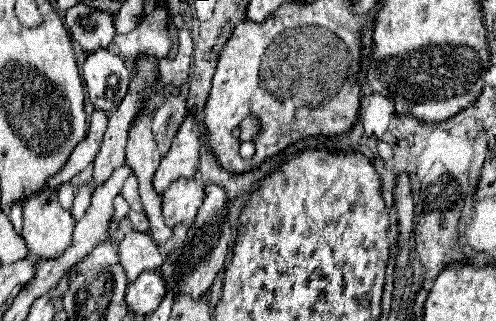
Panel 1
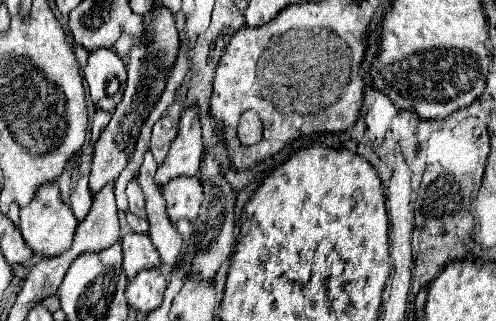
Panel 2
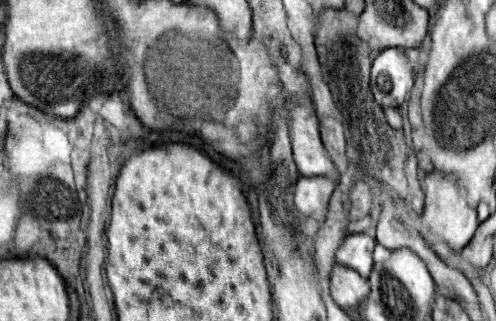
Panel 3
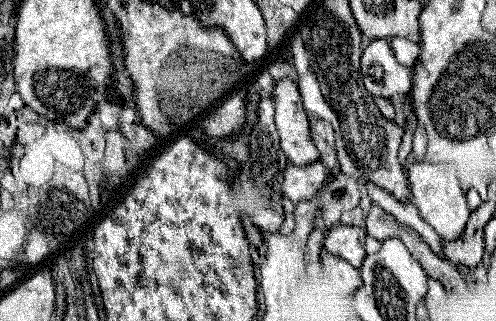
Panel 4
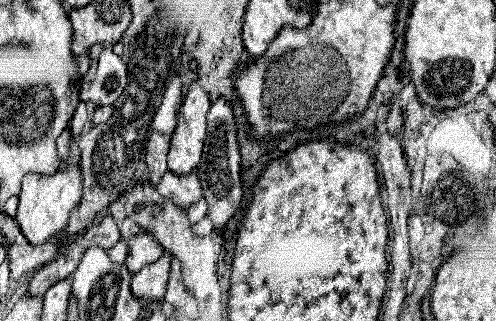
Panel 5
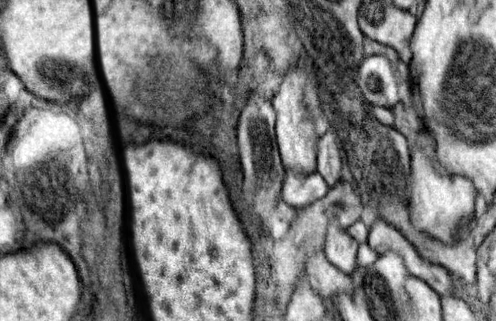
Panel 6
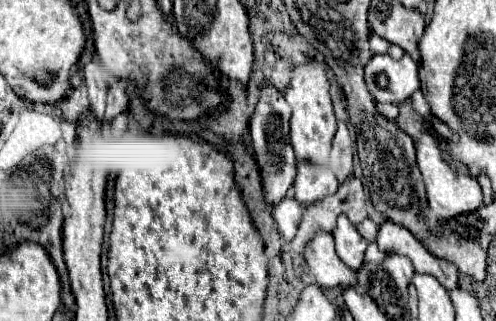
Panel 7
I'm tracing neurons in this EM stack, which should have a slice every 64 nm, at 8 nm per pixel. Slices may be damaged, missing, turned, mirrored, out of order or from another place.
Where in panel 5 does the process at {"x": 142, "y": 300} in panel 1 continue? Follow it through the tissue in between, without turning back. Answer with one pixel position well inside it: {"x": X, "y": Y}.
{"x": 149, "y": 285}

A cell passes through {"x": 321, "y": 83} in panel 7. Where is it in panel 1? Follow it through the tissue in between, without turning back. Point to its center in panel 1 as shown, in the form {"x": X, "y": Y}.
{"x": 181, "y": 162}

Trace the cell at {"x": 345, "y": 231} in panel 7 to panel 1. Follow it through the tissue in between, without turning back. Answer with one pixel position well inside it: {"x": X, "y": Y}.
{"x": 136, "y": 252}

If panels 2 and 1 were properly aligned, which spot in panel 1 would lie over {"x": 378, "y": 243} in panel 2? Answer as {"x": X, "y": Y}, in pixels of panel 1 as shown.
{"x": 378, "y": 243}

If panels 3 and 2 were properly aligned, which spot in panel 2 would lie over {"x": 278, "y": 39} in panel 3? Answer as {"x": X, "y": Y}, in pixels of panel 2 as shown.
{"x": 217, "y": 39}

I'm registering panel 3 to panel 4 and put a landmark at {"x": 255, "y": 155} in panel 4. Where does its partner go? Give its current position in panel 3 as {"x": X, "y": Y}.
{"x": 268, "y": 168}

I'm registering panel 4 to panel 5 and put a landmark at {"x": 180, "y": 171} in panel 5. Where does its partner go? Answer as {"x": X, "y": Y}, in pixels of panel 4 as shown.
{"x": 303, "y": 160}

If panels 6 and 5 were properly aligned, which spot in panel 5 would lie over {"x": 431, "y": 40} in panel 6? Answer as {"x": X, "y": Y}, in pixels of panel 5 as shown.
{"x": 55, "y": 38}

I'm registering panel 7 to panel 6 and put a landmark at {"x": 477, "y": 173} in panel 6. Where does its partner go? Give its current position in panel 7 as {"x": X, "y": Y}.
{"x": 481, "y": 172}

